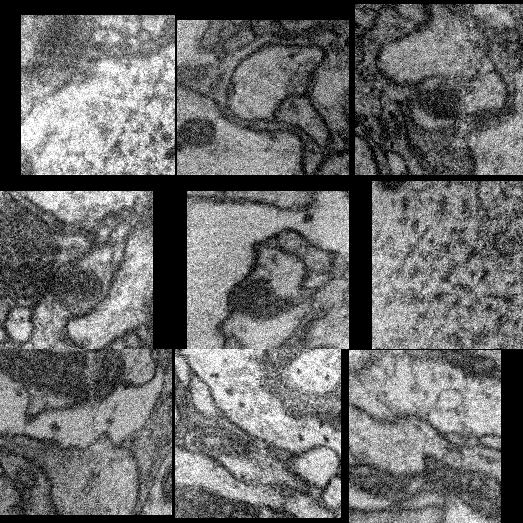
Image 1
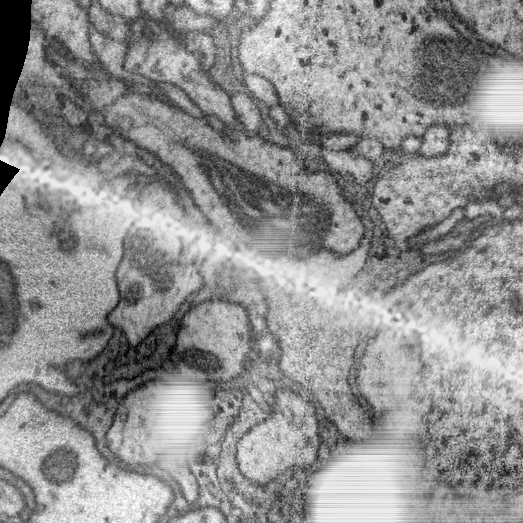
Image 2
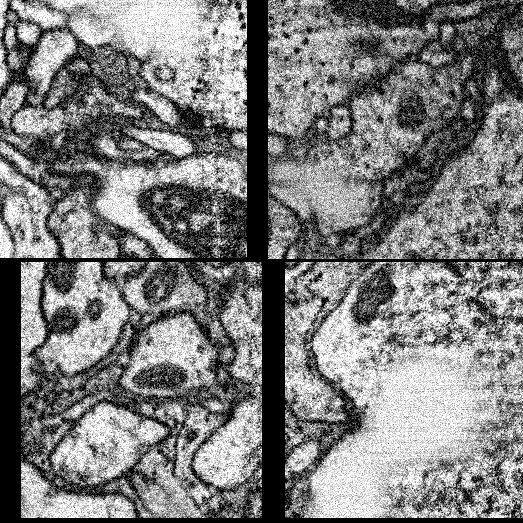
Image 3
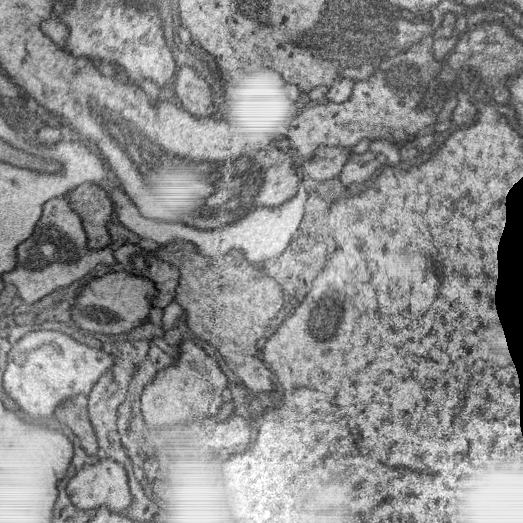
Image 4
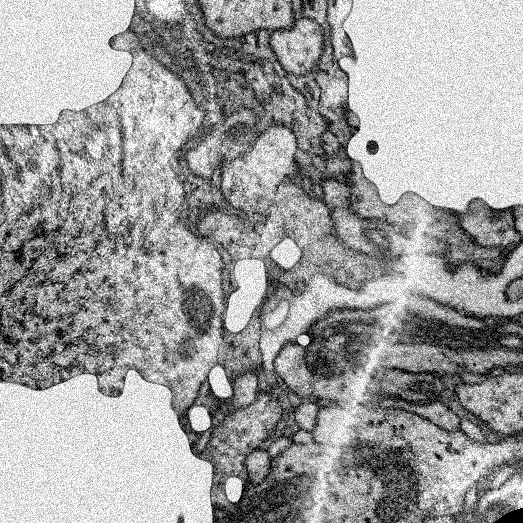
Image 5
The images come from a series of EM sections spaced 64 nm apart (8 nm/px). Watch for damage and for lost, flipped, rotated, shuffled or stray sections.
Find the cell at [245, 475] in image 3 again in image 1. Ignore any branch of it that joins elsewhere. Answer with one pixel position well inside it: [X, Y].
[452, 47]

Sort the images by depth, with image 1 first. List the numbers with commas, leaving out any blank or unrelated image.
1, 5, 4, 2, 3

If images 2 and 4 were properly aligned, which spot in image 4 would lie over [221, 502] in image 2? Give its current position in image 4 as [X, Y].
[124, 459]

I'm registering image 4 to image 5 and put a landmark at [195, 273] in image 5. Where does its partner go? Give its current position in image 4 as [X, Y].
[301, 355]

